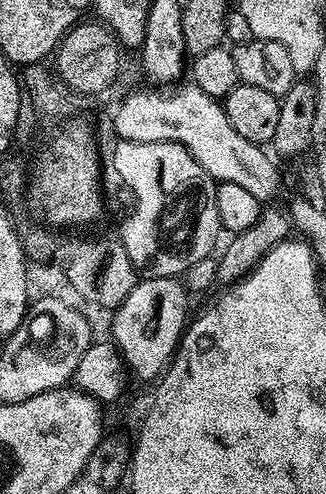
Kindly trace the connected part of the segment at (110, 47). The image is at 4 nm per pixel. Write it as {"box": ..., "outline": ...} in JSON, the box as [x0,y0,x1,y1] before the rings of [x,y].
{"box":[55,19,127,97],"outline":[[[89,19],[82,20],[67,30],[56,47],[55,72],[70,94],[82,93],[85,97],[93,97],[111,88],[125,65],[127,53],[117,36],[104,24],[96,24],[92,25]]]}

